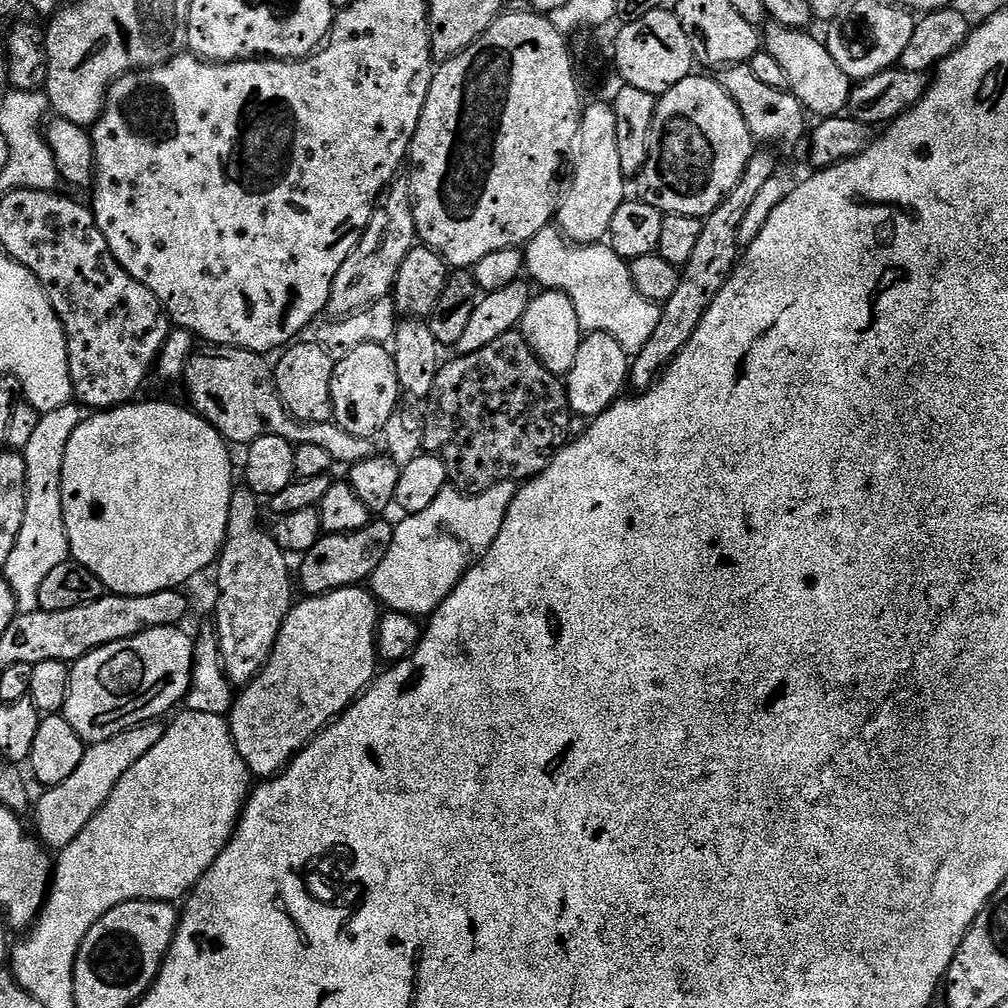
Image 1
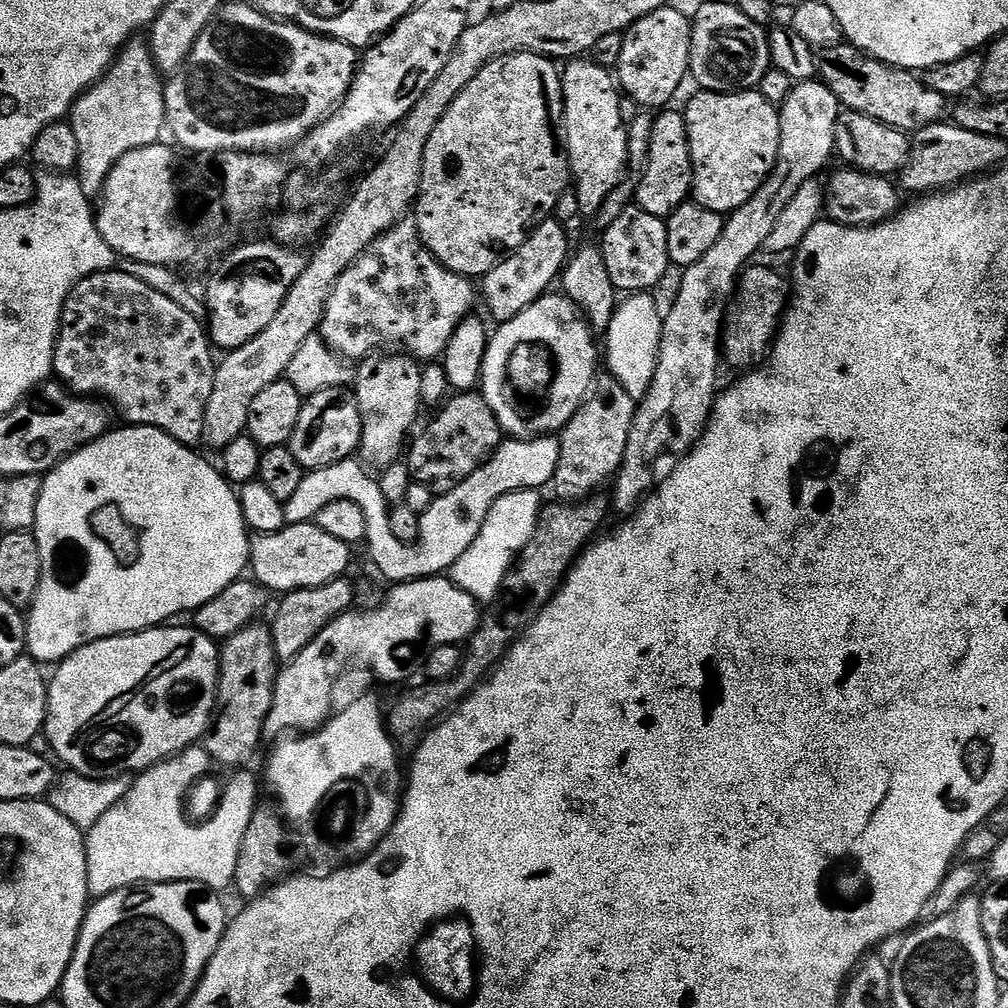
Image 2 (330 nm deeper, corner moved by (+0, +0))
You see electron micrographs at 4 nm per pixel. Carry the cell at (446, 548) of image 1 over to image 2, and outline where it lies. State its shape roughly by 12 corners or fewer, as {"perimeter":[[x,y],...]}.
{"perimeter":[[539,491],[490,506],[450,579],[478,602],[499,597],[534,534]]}

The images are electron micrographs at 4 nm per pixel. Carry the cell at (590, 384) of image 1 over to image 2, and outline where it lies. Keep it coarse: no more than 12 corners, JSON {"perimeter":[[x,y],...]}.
{"perimeter":[[618,381],[559,433],[551,487],[583,502],[619,473],[638,404]]}

